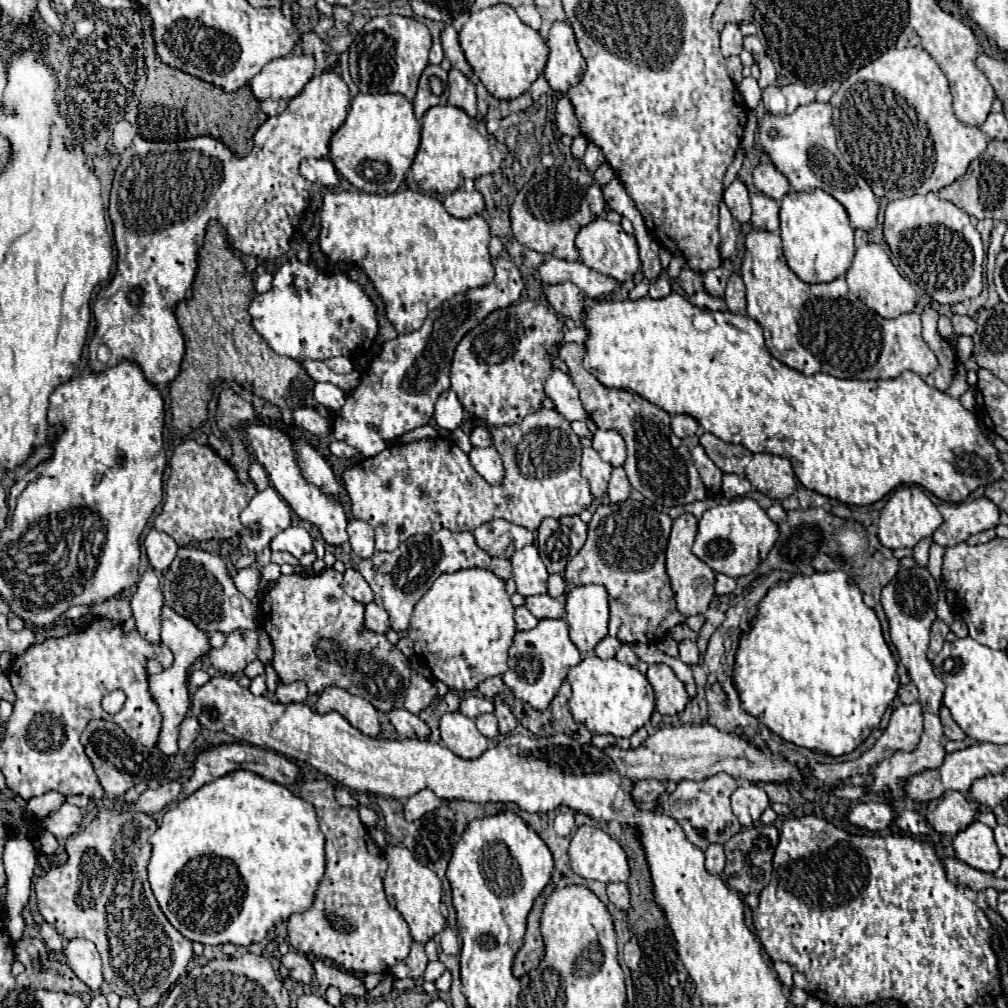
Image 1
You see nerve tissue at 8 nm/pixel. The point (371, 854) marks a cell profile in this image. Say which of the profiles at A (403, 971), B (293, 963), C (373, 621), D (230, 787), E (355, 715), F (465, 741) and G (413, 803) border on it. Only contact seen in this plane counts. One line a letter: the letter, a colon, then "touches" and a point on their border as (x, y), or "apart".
A: touches (403, 959)
B: touches (298, 951)
C: apart
D: touches (324, 853)
E: apart
F: apart
G: apart

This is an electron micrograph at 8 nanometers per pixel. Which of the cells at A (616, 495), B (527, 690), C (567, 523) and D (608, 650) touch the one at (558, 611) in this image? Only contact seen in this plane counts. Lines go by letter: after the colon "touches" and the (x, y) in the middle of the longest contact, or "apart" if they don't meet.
A: apart
B: touches (552, 618)
C: apart
D: apart

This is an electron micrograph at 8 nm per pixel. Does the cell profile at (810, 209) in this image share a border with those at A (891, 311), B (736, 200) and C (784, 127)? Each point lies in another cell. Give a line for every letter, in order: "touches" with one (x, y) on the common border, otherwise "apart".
A: touches (851, 261)
B: apart
C: touches (833, 198)

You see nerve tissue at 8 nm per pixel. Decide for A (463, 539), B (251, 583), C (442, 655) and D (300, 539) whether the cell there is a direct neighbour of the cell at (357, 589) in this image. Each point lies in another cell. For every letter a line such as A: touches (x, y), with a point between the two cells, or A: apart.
A: touches (367, 582)
B: apart
C: apart
D: apart

